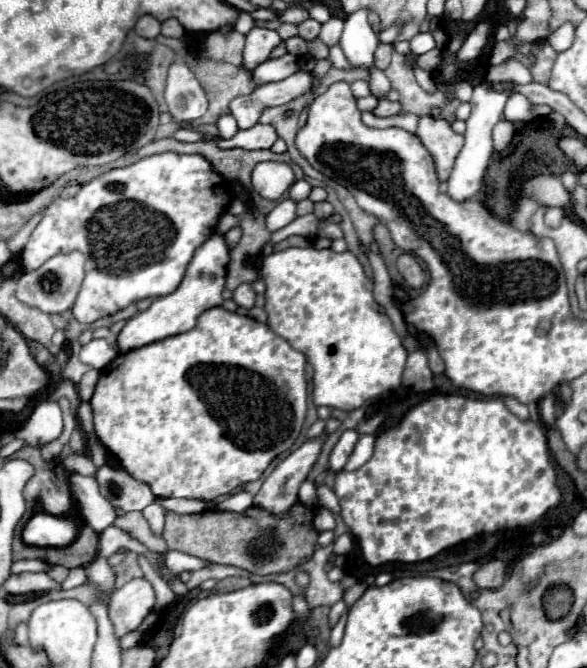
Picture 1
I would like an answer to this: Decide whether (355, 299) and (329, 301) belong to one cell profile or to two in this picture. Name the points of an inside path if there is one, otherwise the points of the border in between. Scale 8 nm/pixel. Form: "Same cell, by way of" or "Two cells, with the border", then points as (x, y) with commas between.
Same cell, by way of (342, 307)

